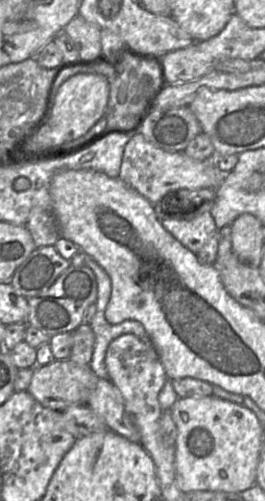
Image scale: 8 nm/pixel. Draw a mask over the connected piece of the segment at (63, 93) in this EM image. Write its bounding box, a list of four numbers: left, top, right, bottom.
[25,73,109,151]

